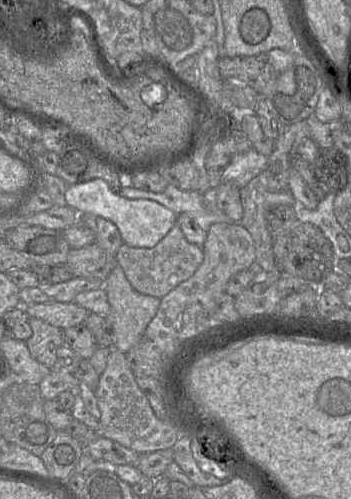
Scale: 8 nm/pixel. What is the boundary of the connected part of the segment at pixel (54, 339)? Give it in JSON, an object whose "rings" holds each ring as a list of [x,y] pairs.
{"rings":[[[34,317],[29,318],[29,325],[32,335],[25,342],[32,358],[57,369],[56,350],[64,343],[63,330]]]}

